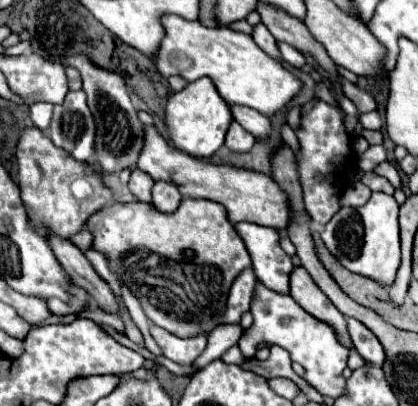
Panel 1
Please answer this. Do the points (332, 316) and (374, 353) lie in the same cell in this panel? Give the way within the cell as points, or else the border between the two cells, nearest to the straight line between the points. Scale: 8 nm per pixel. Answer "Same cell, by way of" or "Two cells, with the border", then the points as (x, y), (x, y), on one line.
Two cells, with the border (347, 318), (347, 330), (350, 334), (352, 343), (354, 344), (356, 351), (360, 353), (360, 355), (367, 361), (367, 364)

